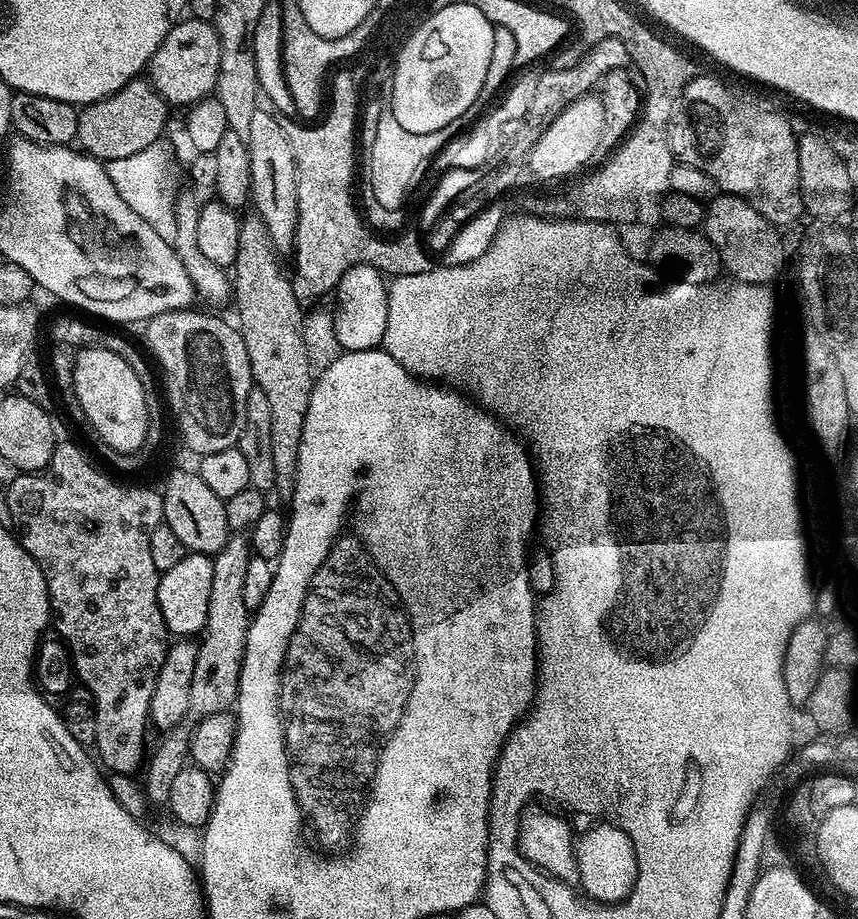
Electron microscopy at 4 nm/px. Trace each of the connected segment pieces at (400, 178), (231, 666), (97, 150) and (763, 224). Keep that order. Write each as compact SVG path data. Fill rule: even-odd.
M387 102L385 107L383 115L380 115L379 129L372 147L372 184L375 185L376 196L383 204L404 204L408 200L408 187L415 182L424 163L428 159L431 161L453 139L454 128L446 128L441 133L428 136L424 132L412 132L412 128L404 128L404 124L400 124L400 116L389 113L390 106Z
M232 534L222 550L212 556L214 578L210 578L210 604L206 606L206 622L198 640L198 658L194 662L190 682L188 716L193 721L229 711L235 705L240 685L240 665L244 662L244 642L250 623L250 609L242 602L242 581L246 578L246 566L253 555L249 537Z
M137 78L121 91L95 100L79 111L76 140L87 155L101 162L126 158L139 150L144 150L146 146L157 143L163 137L161 134L168 112L170 112L168 105L152 88L151 83L147 79Z
M717 194L707 201L706 215L702 225L713 246L720 251L721 259L736 274L737 281L746 284L763 284L771 285L771 280L776 280L780 276L780 271L784 268L784 244L780 241L777 225L771 224L762 213L756 209L748 200L742 199L741 196L731 194Z

